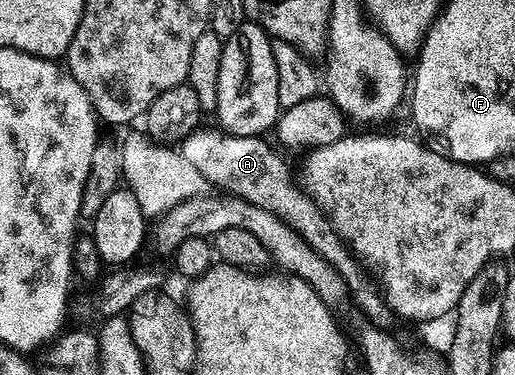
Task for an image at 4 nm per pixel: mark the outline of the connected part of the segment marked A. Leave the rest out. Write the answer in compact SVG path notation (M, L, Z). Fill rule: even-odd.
M199 128L183 138L180 149L184 160L189 160L196 172L204 176L211 187L225 192L240 200L248 200L248 204L256 204L256 208L264 208L280 220L284 220L313 248L340 276L344 276L344 284L350 290L350 298L359 306L361 313L371 320L382 320L388 314L388 307L382 301L381 293L375 288L371 277L364 271L362 264L351 254L349 247L339 237L334 226L323 214L322 210L307 197L305 191L290 180L290 172L281 156L265 141L265 137L241 138L235 134L227 134L221 129L205 130Z

